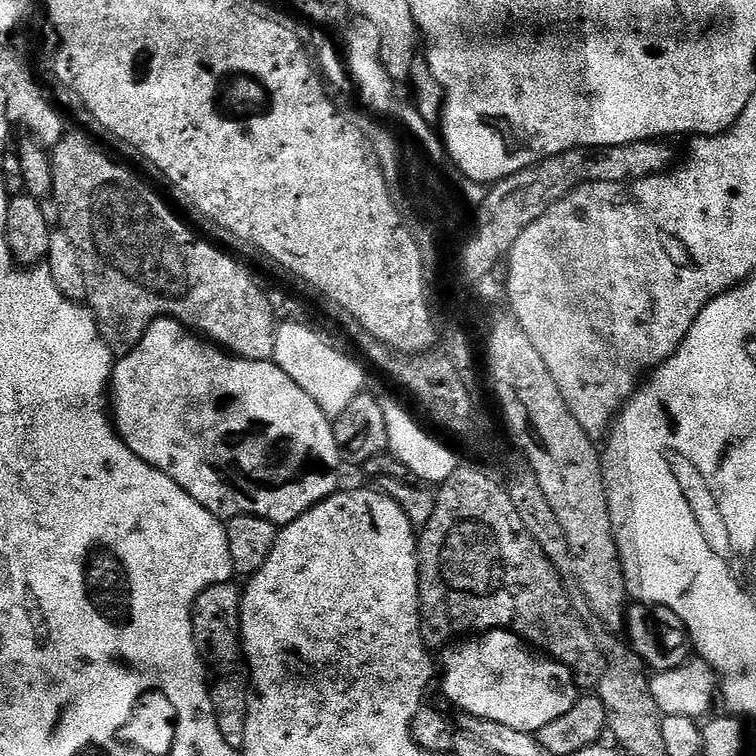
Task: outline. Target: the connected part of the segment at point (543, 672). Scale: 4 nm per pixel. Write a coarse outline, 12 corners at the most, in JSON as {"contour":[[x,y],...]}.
{"contour":[[513,632],[453,643],[444,696],[535,734],[578,699],[572,671]]}

